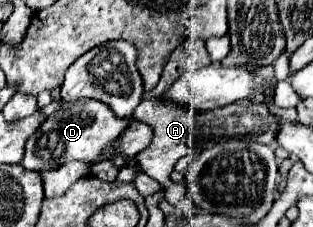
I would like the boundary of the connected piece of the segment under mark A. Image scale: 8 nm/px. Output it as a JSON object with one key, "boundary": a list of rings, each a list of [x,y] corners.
{"boundary":[[[150,98],[150,100],[142,100],[138,104],[134,118],[154,126],[152,144],[146,150],[142,150],[140,154],[136,154],[136,160],[150,178],[154,178],[162,184],[165,190],[165,199],[173,206],[185,198],[190,198],[185,184],[170,182],[170,174],[182,156],[200,154],[206,148],[212,148],[216,144],[230,142],[230,140],[270,144],[270,142],[274,142],[272,138],[276,134],[274,116],[262,104],[258,104],[258,106],[256,104],[250,104],[250,106],[230,104],[230,106],[220,106],[218,110],[190,114],[190,110],[186,106],[178,106],[176,102],[170,102],[166,98]]]}

